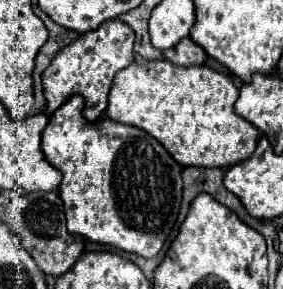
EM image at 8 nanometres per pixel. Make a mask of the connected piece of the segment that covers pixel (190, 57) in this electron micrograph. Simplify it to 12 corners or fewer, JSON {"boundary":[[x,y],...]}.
{"boundary":[[182,38],[164,58],[178,66],[204,64],[206,52]]}

